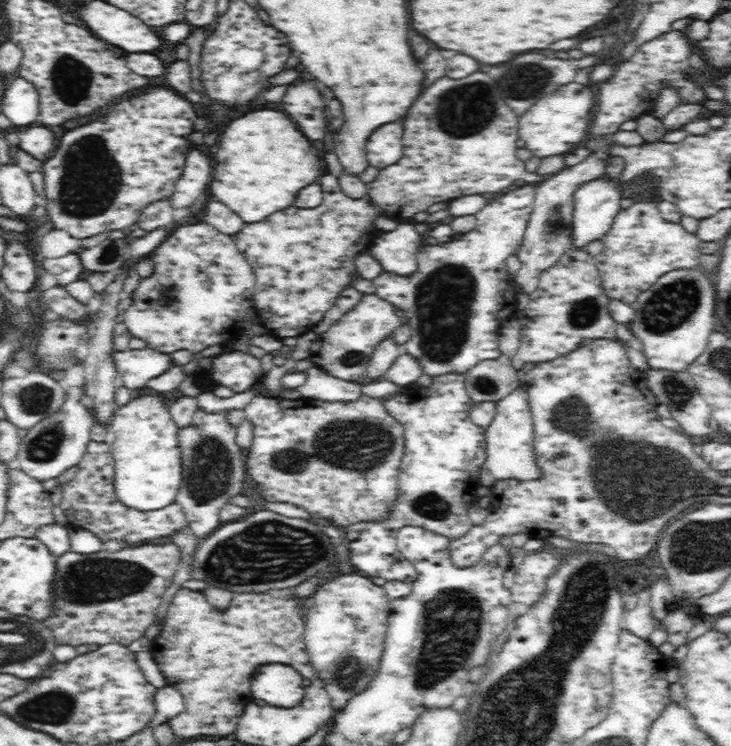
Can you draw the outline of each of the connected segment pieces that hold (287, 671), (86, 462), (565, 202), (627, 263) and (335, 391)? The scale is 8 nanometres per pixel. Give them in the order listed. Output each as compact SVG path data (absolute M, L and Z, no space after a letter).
M264 664L256 670L254 678L252 678L252 688L250 696L256 697L257 702L270 703L272 705L280 705L280 707L288 708L295 705L303 695L307 681L300 677L300 674L284 664Z
M90 441L78 465L78 472L68 480L60 494L59 508L66 514L69 527L92 532L104 543L118 540L132 547L141 542L170 536L187 526L184 513L176 504L157 511L138 511L126 508L113 496L113 458L109 441Z
M587 138L584 147L592 149L590 156L578 164L565 166L557 173L549 175L543 181L535 184L533 209L529 214L522 244L517 250L517 257L522 266L513 277L514 284L518 285L524 294L530 294L533 290L536 290L541 272L556 264L560 260L560 256L565 254L572 246L569 234L574 194L584 184L602 179L602 176L606 174L609 156L605 148L608 146L608 142L610 140L604 140L603 138Z
M638 202L638 204L634 204L634 206L629 206L626 209L621 209L620 212L615 216L613 220L612 226L610 230L601 238L601 243L603 244L602 252L599 256L595 257L596 260L596 268L601 280L601 287L604 289L605 295L609 299L618 299L620 301L624 301L625 303L634 303L636 296L638 296L641 292L648 290L652 283L656 282L656 279L659 276L670 272L671 270L677 268L692 268L699 265L698 258L702 255L701 249L699 244L701 242L700 238L697 235L690 234L682 225L681 223L674 224L670 222L666 222L661 217L660 209L658 208L657 203L652 204L652 202Z
M306 368L306 382L304 386L300 386L300 394L308 396L308 398L316 398L316 400L332 400L334 402L348 402L358 400L361 388L354 382L344 382L338 380L326 372L322 372L320 368Z

